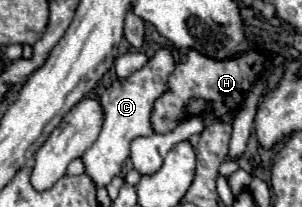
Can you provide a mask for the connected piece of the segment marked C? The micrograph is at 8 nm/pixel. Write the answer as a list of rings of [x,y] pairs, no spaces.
[[[158,50],[144,68],[130,74],[126,80],[118,82],[118,86],[110,86],[100,96],[100,106],[104,112],[104,122],[98,140],[82,154],[82,162],[86,174],[96,184],[96,188],[104,188],[110,184],[114,176],[120,174],[126,158],[130,156],[130,142],[138,136],[152,136],[154,128],[150,124],[154,102],[168,92],[168,76],[174,70],[174,58],[168,50]]]

